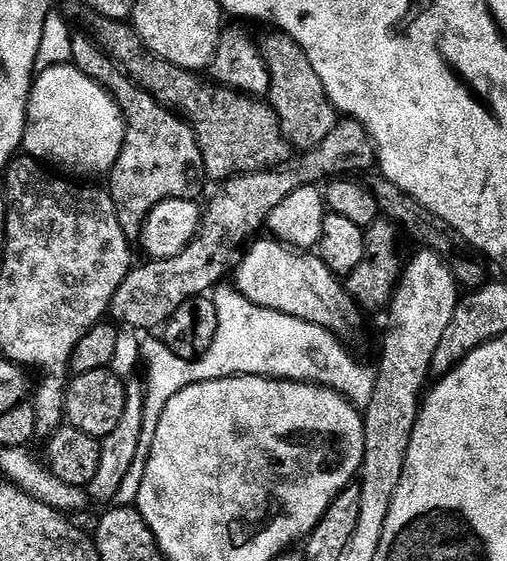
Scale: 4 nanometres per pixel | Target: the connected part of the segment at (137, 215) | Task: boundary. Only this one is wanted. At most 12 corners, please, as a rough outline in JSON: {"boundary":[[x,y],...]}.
{"boundary":[[85,32],[72,65],[125,117],[107,189],[130,236],[163,200],[200,199],[189,123],[139,88]]}

